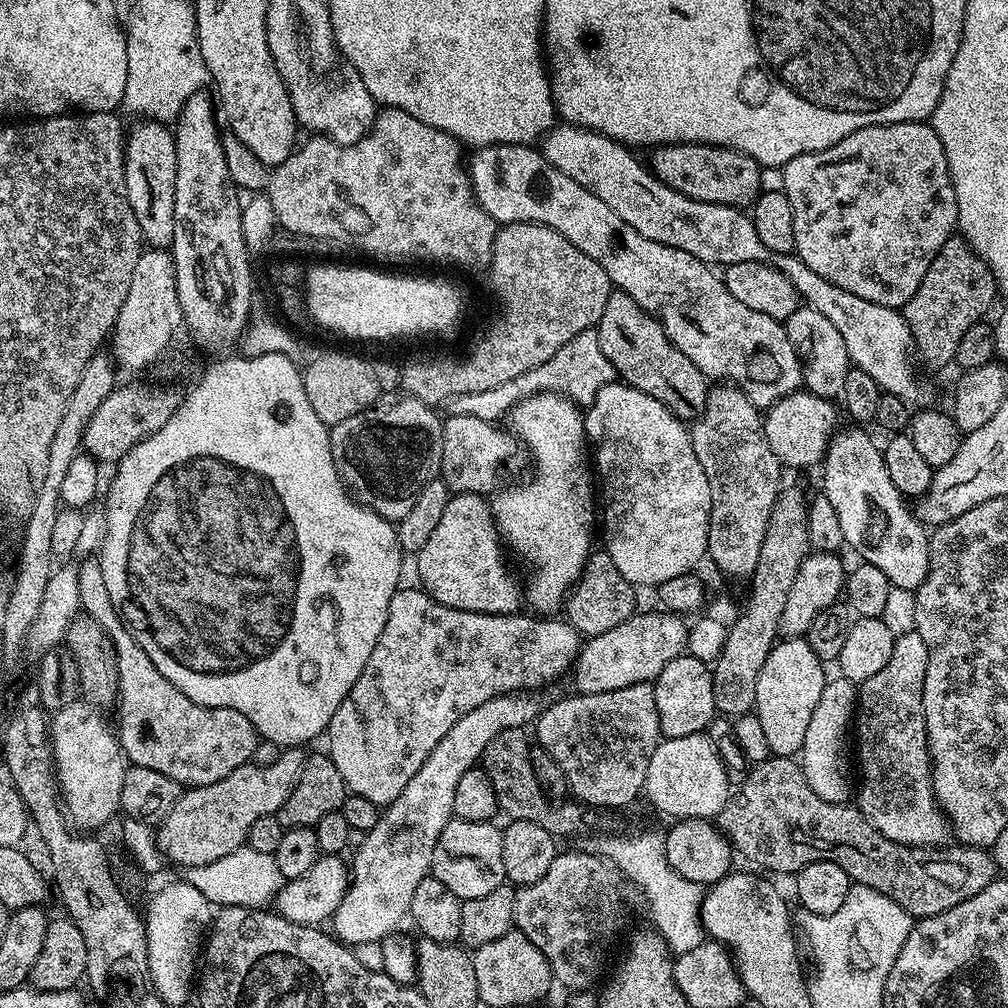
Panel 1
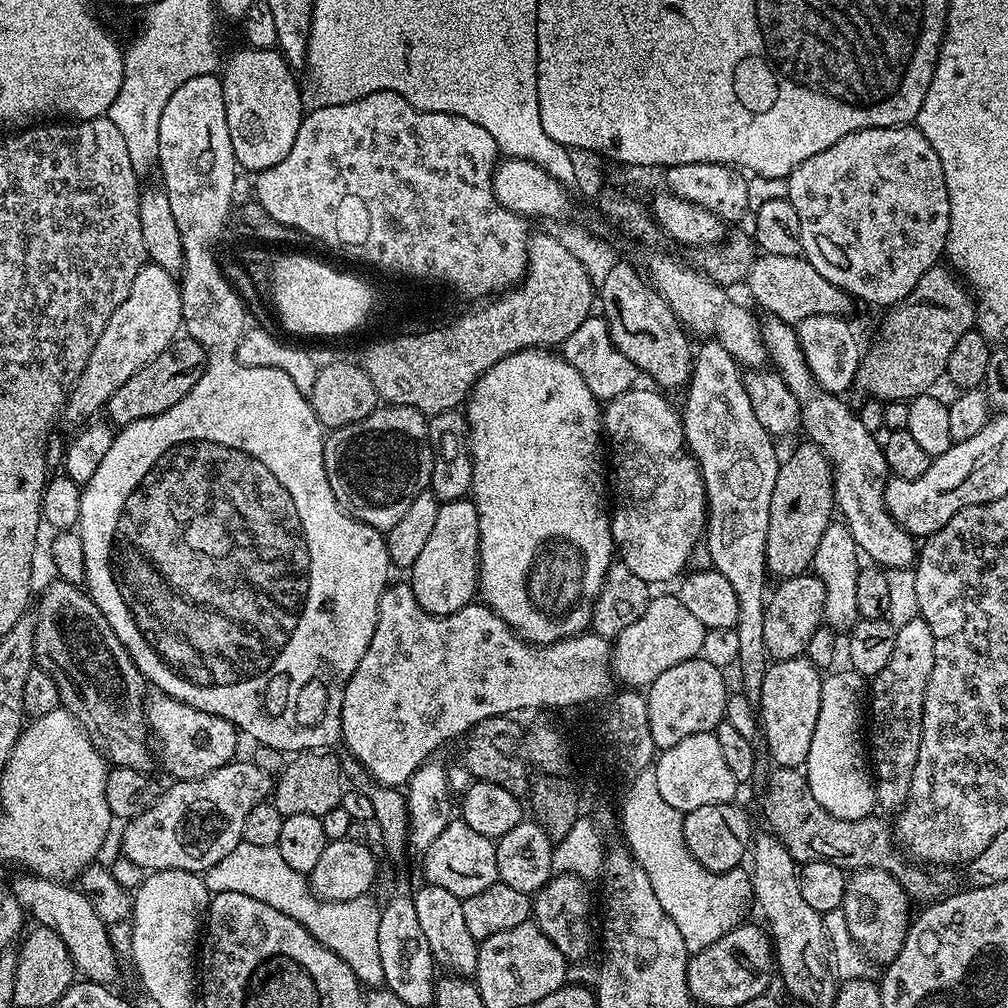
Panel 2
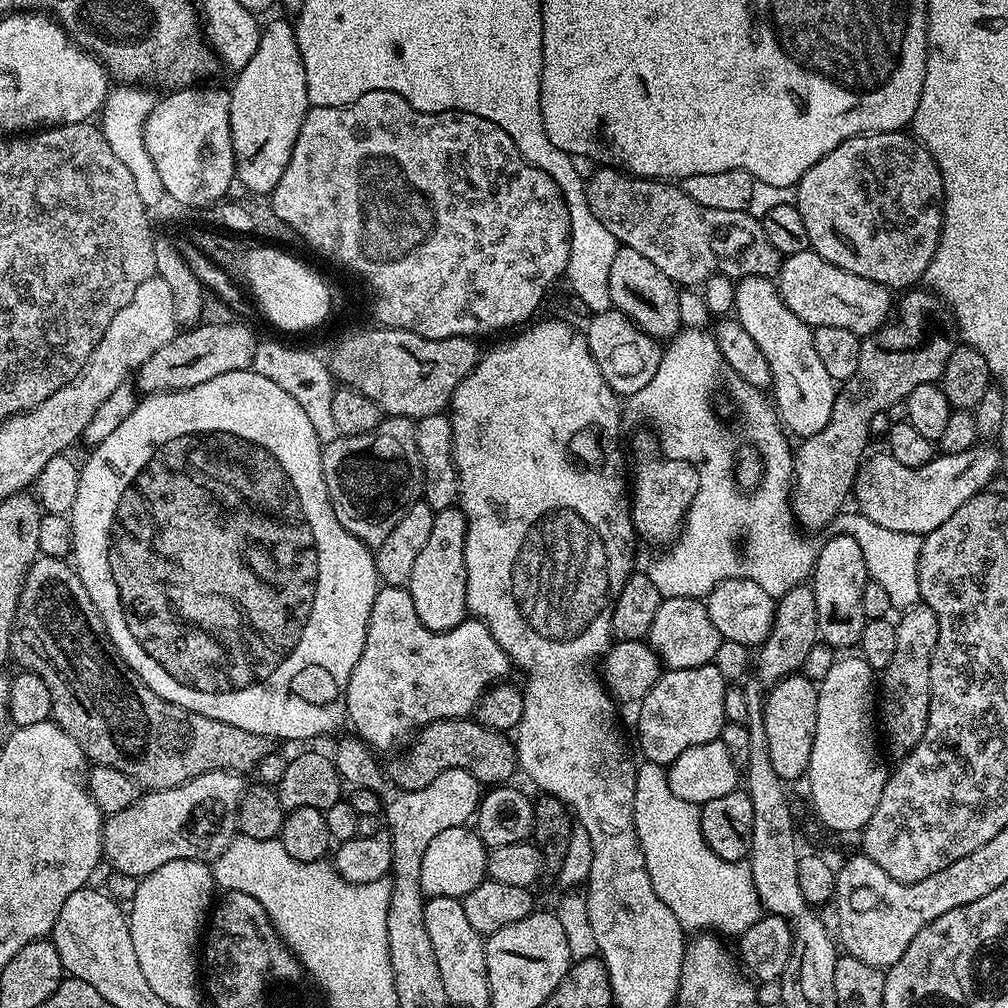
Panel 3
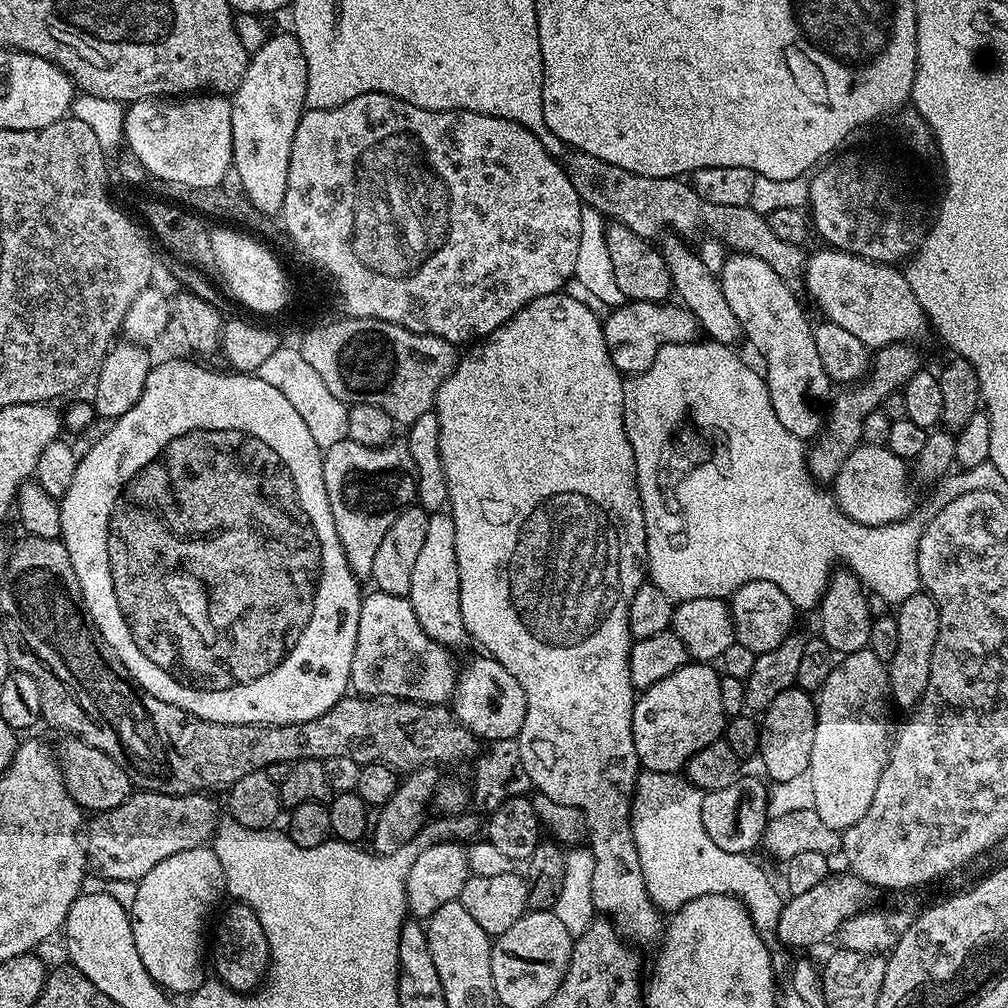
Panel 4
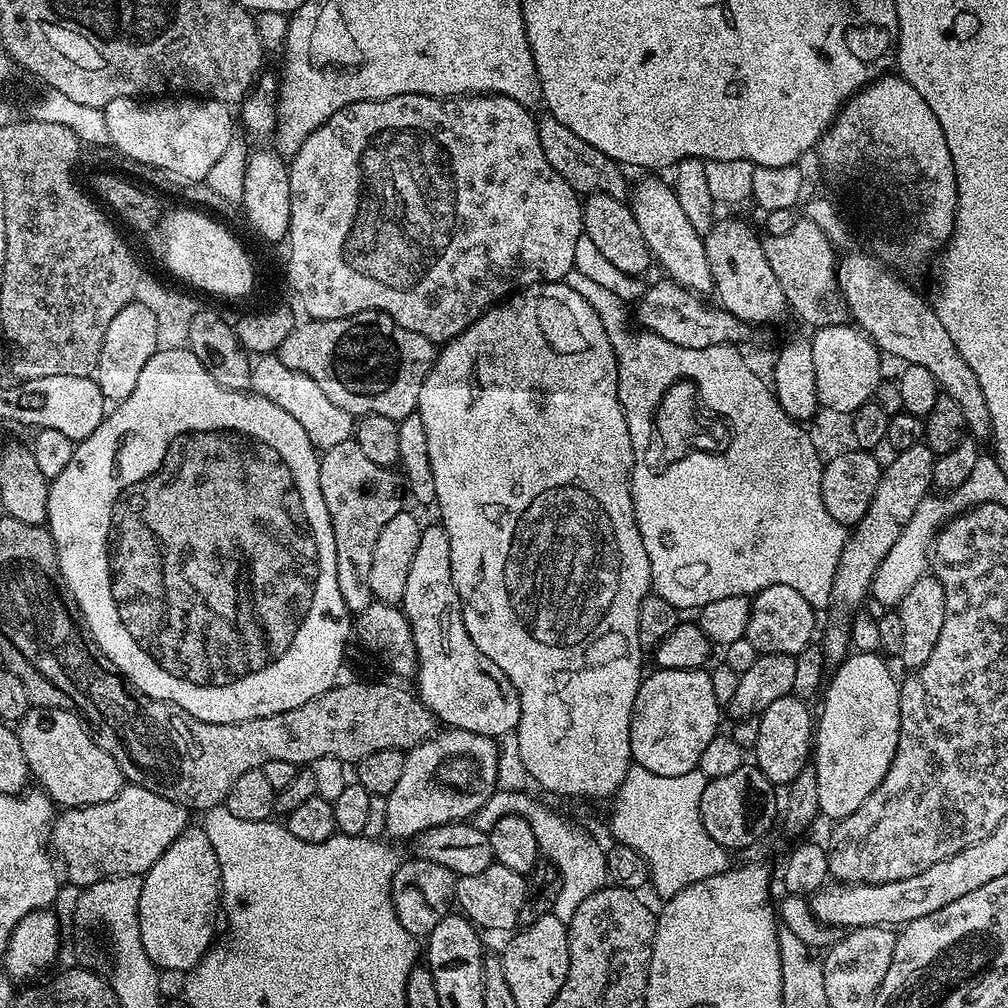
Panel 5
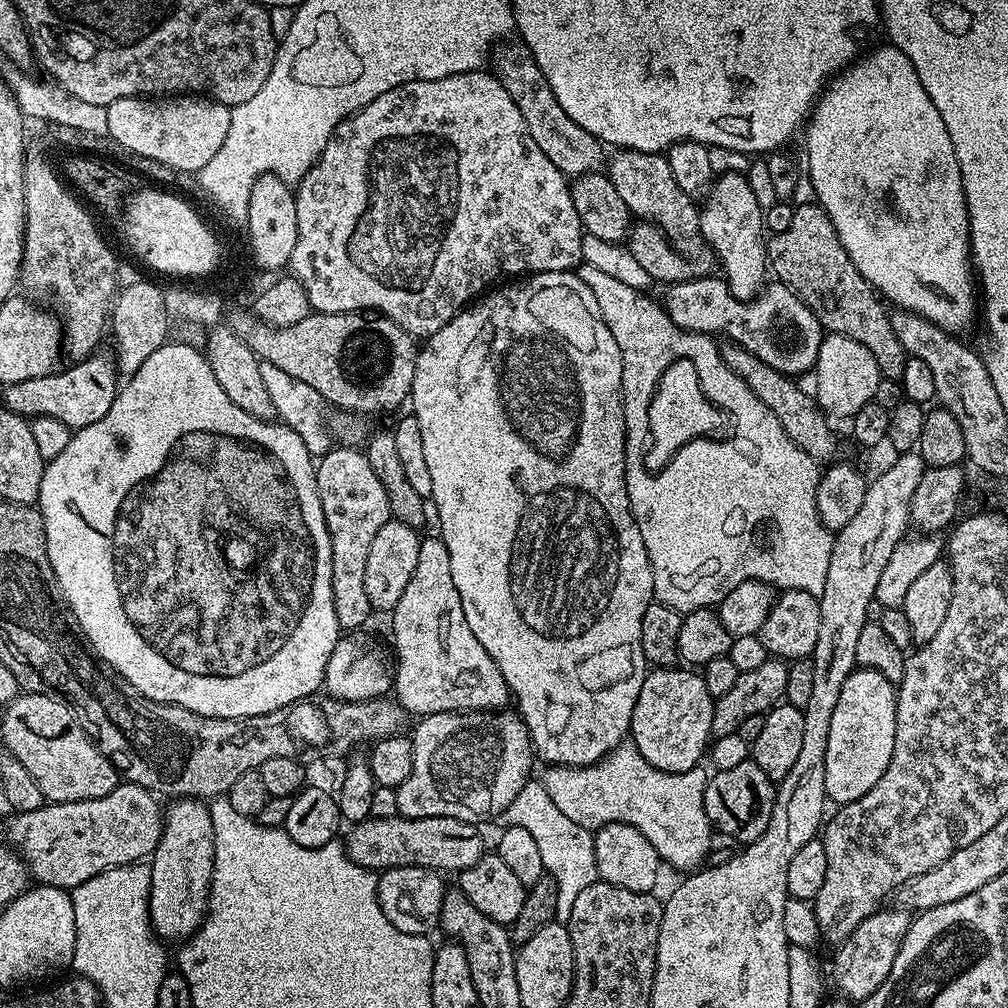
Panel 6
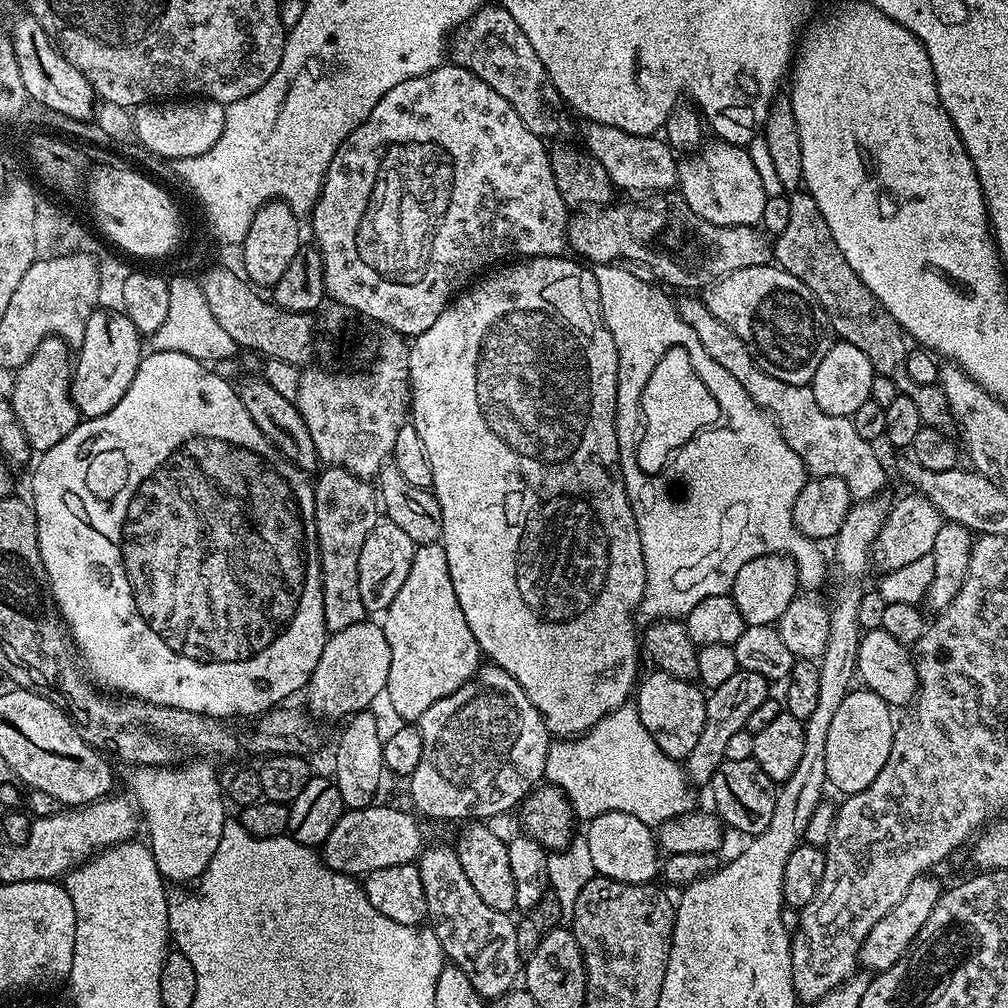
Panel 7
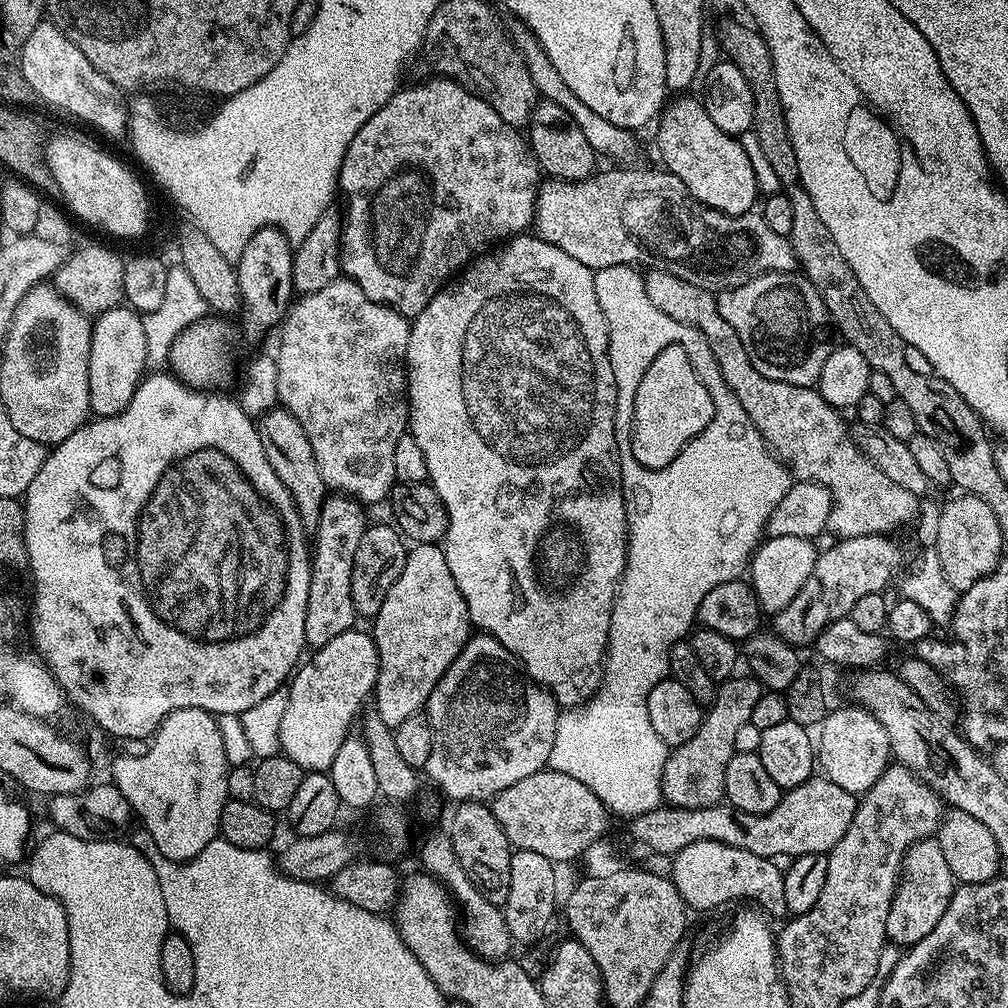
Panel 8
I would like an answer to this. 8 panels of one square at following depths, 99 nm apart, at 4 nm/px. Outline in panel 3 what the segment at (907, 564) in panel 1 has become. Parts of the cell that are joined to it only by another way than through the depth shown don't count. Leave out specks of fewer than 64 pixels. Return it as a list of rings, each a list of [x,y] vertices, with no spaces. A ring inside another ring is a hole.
[[[748,276],[735,285],[735,290],[734,318],[758,342],[758,350],[766,358],[772,375],[770,396],[781,425],[796,438],[818,434],[830,422],[838,384],[830,378],[822,358],[818,358],[818,350],[814,350],[813,329],[784,305],[780,291],[769,277]]]

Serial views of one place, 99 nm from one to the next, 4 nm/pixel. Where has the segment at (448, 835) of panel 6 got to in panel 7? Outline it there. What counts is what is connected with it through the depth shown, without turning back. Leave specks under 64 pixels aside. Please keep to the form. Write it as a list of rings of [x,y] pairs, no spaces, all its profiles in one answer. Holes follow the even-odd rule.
[[[374,802],[369,808],[349,808],[342,818],[338,818],[338,822],[334,822],[334,830],[326,834],[322,845],[322,863],[327,868],[363,878],[374,870],[386,870],[386,866],[413,863],[424,851],[426,841],[420,829],[421,821],[411,811],[387,808],[380,803]]]

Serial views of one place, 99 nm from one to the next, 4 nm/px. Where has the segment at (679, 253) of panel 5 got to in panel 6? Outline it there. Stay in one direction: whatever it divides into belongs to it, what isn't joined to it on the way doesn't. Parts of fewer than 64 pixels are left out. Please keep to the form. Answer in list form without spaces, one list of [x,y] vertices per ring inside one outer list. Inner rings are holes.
[[[627,150],[613,151],[606,164],[606,175],[614,182],[614,190],[618,190],[622,202],[626,202],[628,211],[633,217],[640,216],[636,218],[656,225],[673,245],[689,253],[702,248],[700,208],[697,201],[678,186],[674,180],[673,171],[670,170],[670,162],[664,154]]]

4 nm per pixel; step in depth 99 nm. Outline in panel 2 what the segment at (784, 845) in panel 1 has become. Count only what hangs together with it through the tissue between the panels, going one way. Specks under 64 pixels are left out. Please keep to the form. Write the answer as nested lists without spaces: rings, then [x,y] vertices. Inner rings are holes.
[[[773,767],[771,771],[772,777],[764,788],[764,820],[768,823],[767,831],[783,842],[797,865],[829,860],[834,862],[834,866],[845,870],[877,868],[889,872],[900,883],[902,890],[906,890],[909,901],[928,902],[941,895],[939,882],[928,873],[931,871],[923,863],[909,858],[901,851],[889,825],[884,825],[879,820],[879,815],[873,814],[861,820],[834,818],[834,814],[818,806],[814,794],[810,794],[807,775],[800,768]]]

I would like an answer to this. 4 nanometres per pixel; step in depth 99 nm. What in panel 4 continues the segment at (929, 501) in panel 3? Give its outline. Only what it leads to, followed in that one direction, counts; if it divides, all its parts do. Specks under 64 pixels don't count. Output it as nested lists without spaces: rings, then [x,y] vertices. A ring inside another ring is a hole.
[[[861,443],[842,462],[836,479],[831,481],[830,491],[836,497],[836,505],[854,522],[862,526],[882,526],[904,520],[912,515],[918,500],[912,497],[908,485],[909,465],[898,458],[887,446],[872,446]]]

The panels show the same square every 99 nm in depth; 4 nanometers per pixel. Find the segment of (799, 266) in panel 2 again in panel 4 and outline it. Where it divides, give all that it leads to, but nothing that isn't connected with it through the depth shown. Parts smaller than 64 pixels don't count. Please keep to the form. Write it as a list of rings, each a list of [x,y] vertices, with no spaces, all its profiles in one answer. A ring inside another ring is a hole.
[[[823,247],[805,259],[802,282],[806,284],[809,296],[820,308],[829,323],[836,324],[849,331],[860,342],[875,350],[894,343],[920,342],[927,332],[930,332],[928,316],[922,310],[921,303],[915,297],[913,290],[903,271],[895,265],[876,263],[864,259],[860,255],[838,251],[834,248]]]

